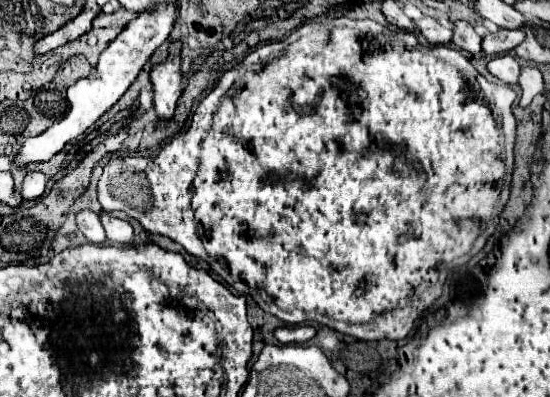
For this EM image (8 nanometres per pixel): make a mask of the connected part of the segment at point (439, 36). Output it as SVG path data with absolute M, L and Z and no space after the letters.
M424 17L424 19L418 19L416 23L418 23L418 31L426 37L428 43L432 43L432 45L450 45L452 43L454 31L450 27L442 27L436 19Z

